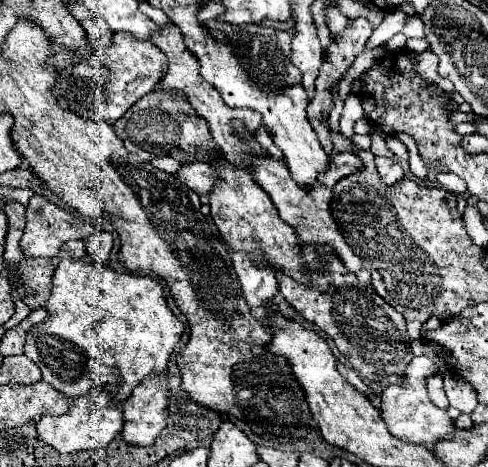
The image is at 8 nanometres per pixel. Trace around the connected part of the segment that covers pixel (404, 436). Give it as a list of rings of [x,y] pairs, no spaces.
[[[414,357],[412,359],[412,377],[404,377],[402,385],[388,385],[380,395],[382,417],[384,417],[390,433],[400,437],[402,441],[420,443],[420,445],[430,447],[442,439],[450,441],[450,437],[454,437],[454,433],[458,431],[454,421],[448,417],[448,413],[444,409],[438,409],[426,393],[426,379],[432,375],[436,375],[434,363],[428,357]]]

